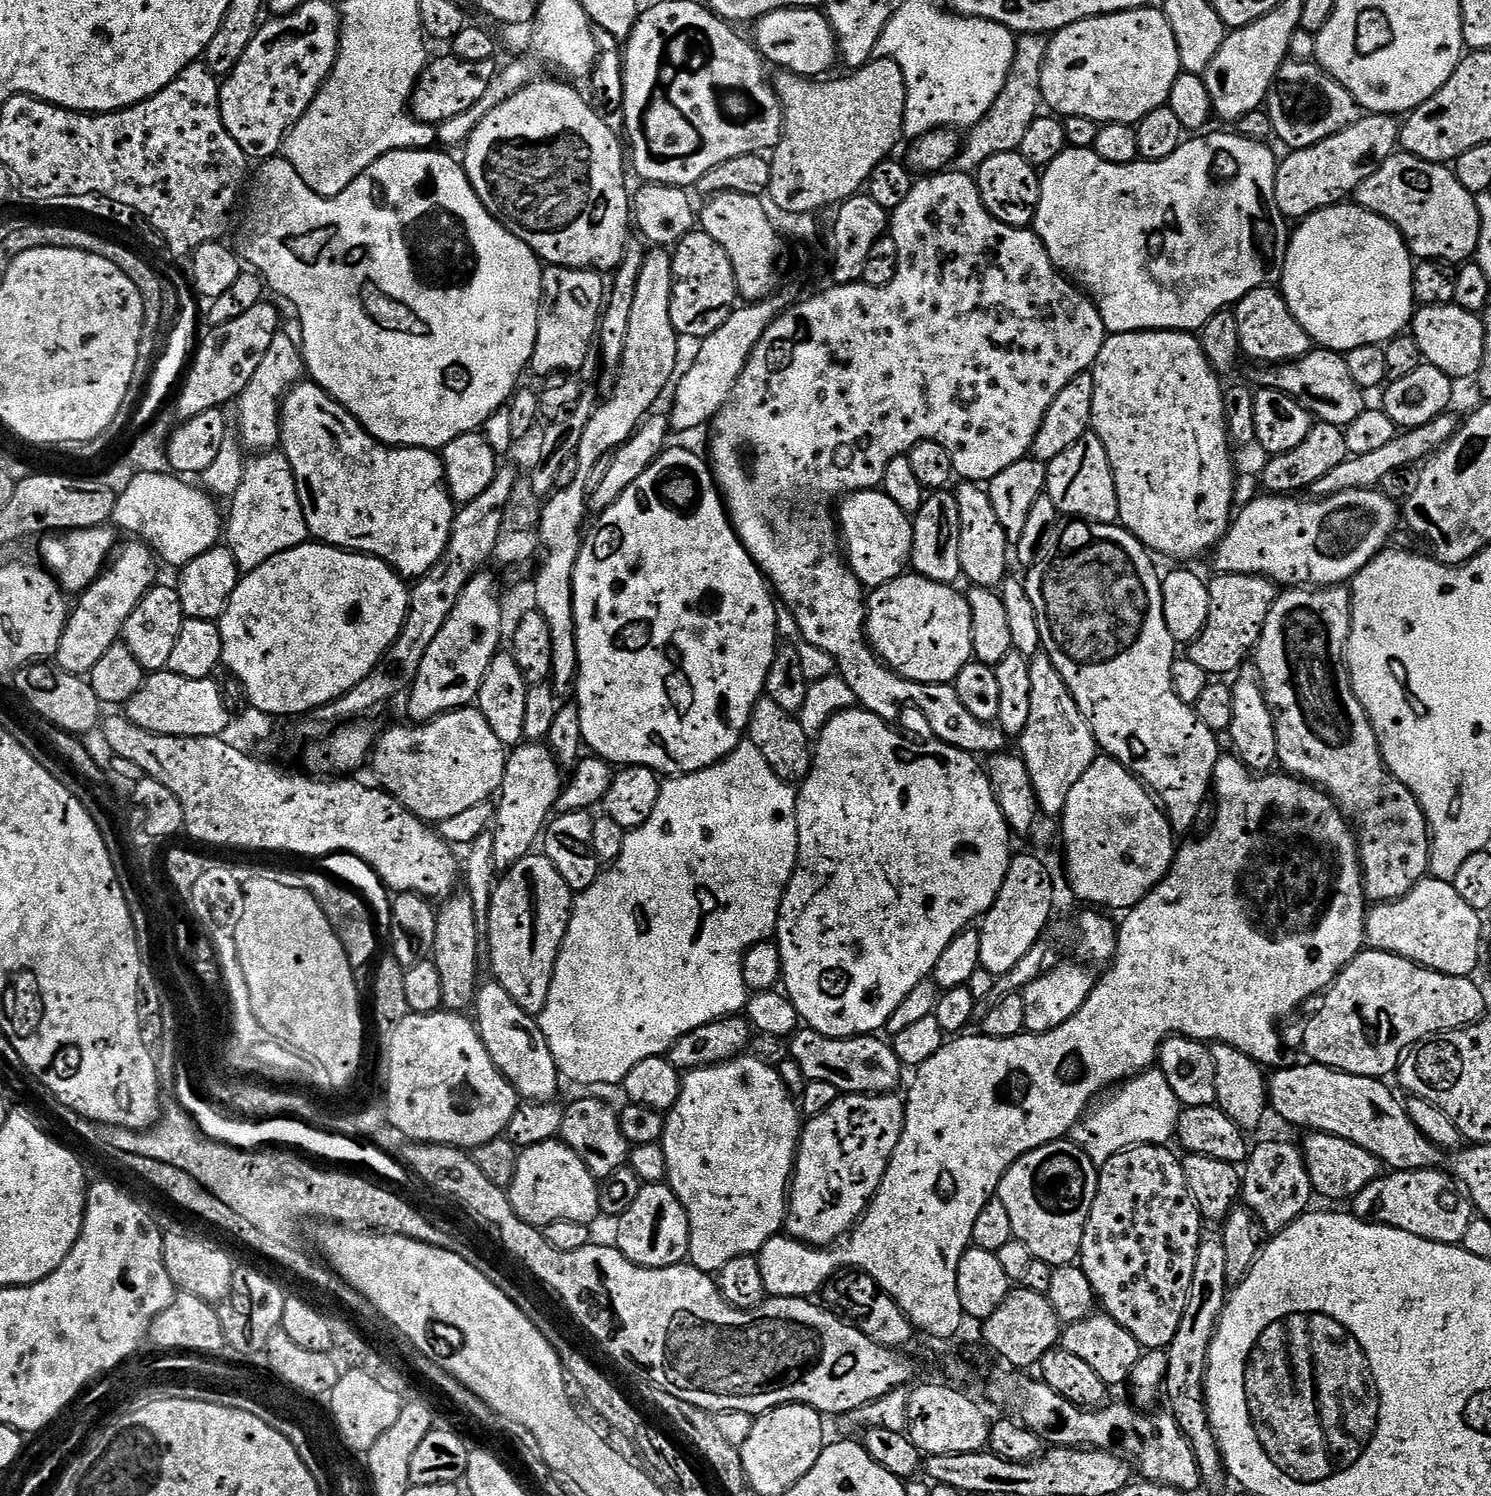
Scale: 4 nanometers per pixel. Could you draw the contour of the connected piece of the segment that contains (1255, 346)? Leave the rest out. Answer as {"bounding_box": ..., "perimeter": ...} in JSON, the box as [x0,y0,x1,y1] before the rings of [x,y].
{"bounding_box":[1234,287,1313,366],"perimeter":[[[1275,287],[1259,288],[1246,294],[1235,305],[1234,311],[1240,335],[1240,351],[1247,359],[1249,356],[1252,362],[1259,362],[1264,366],[1279,366],[1295,362],[1313,351],[1311,338],[1306,330],[1302,330],[1283,295]]]}

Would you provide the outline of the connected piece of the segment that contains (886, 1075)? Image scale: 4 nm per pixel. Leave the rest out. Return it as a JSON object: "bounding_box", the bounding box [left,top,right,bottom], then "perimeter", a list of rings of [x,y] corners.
{"bounding_box":[788,1027,904,1095],"perimeter":[[[805,1027],[799,1029],[797,1033],[789,1039],[788,1044],[790,1044],[790,1054],[793,1060],[796,1062],[799,1070],[803,1074],[803,1079],[809,1080],[816,1080],[822,1082],[830,1082],[832,1086],[838,1089],[842,1094],[845,1095],[881,1095],[881,1094],[888,1094],[892,1091],[896,1090],[896,1086],[900,1082],[901,1074],[904,1074],[904,1067],[901,1064],[897,1055],[894,1054],[891,1045],[884,1039],[884,1041],[880,1040],[881,1037],[871,1035],[871,1036],[858,1036],[858,1037],[848,1037],[846,1039],[830,1039],[828,1036],[824,1036],[822,1034],[818,1034],[817,1031],[814,1031],[810,1027]]]}

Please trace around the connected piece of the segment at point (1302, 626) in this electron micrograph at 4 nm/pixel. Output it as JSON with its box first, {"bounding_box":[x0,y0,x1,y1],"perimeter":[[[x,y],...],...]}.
{"bounding_box":[1254,586,1432,902],"perimeter":[[[1301,586],[1281,591],[1272,604],[1260,642],[1254,649],[1254,663],[1278,734],[1276,759],[1279,767],[1287,775],[1299,776],[1327,792],[1348,817],[1360,846],[1360,866],[1364,870],[1367,899],[1372,902],[1401,900],[1414,890],[1419,880],[1429,875],[1432,837],[1424,808],[1409,788],[1384,767],[1372,723],[1352,689],[1352,677],[1348,675],[1346,663],[1351,629],[1352,593],[1347,587]]]}

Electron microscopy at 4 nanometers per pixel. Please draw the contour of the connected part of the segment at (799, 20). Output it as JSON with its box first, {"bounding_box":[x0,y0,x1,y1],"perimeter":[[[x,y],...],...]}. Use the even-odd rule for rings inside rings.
{"bounding_box":[754,8,838,78],"perimeter":[[[779,8],[755,21],[754,47],[769,65],[796,76],[820,78],[838,64],[836,31],[820,8]],[[772,63],[772,64],[771,64]]]}

